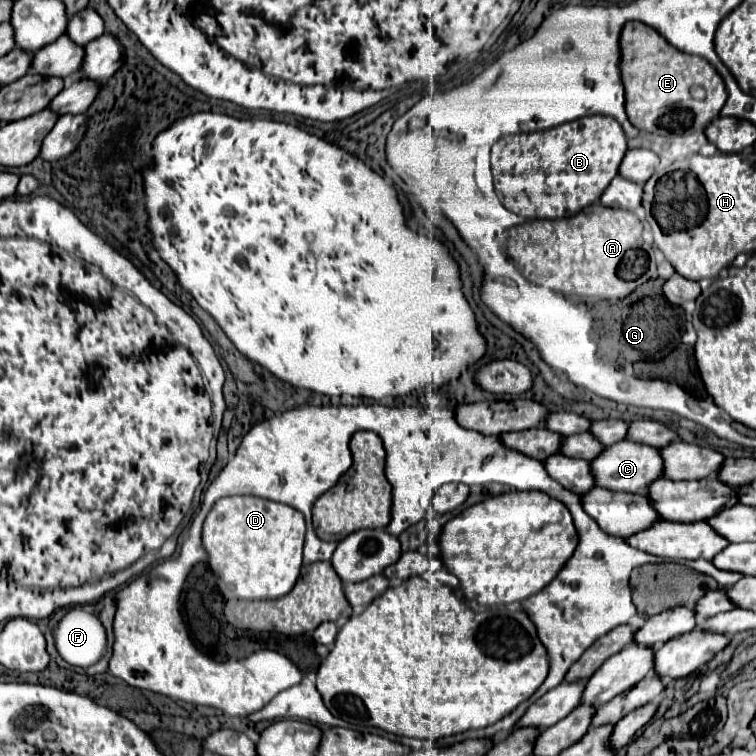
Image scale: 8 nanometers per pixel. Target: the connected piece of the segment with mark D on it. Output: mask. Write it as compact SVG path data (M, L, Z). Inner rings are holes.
M229 496L215 502L203 524L203 546L225 598L267 600L285 596L303 564L305 518L299 510L257 496Z

